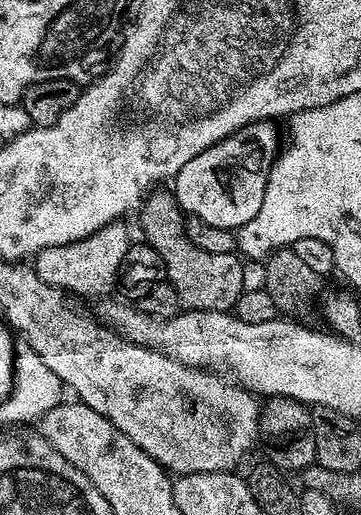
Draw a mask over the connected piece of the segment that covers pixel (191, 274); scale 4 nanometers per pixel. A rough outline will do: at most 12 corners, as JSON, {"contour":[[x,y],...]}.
{"contour":[[171,191],[139,209],[143,239],[193,312],[235,309],[245,261],[199,248]]}

